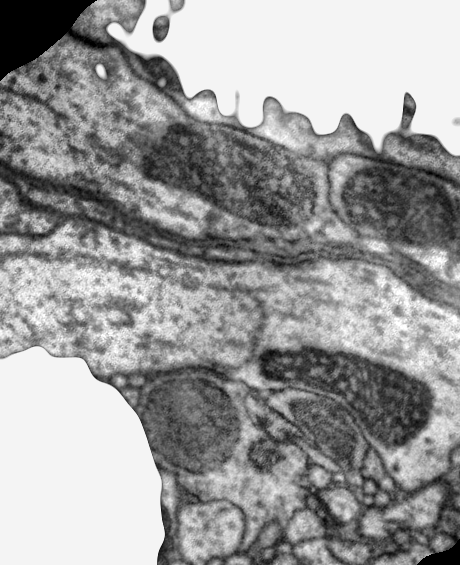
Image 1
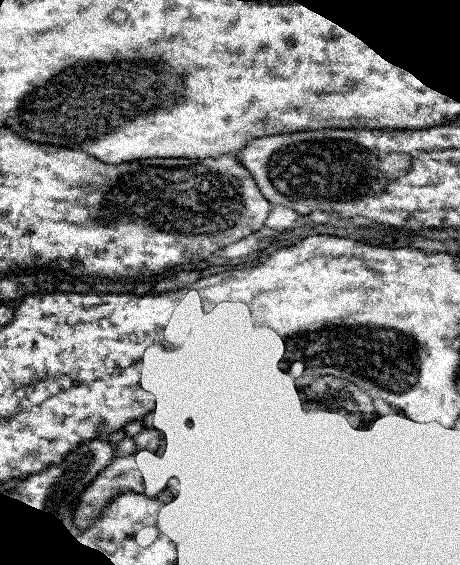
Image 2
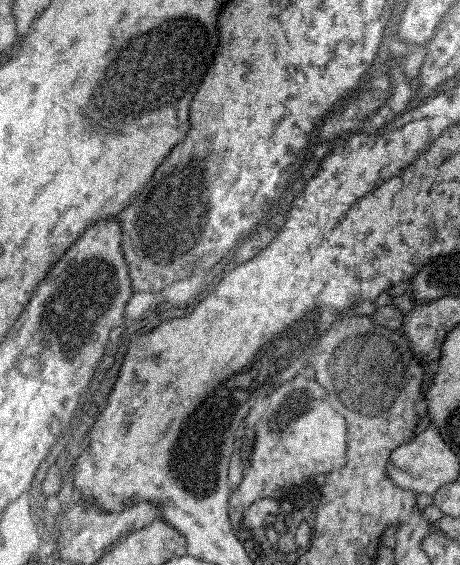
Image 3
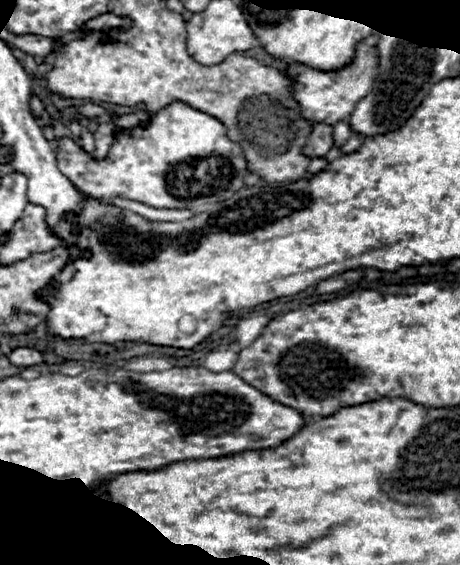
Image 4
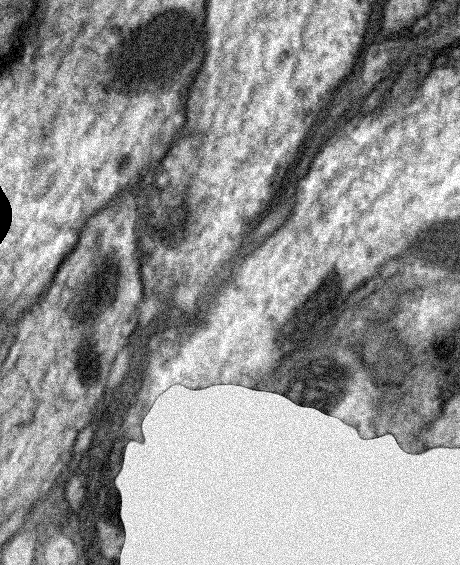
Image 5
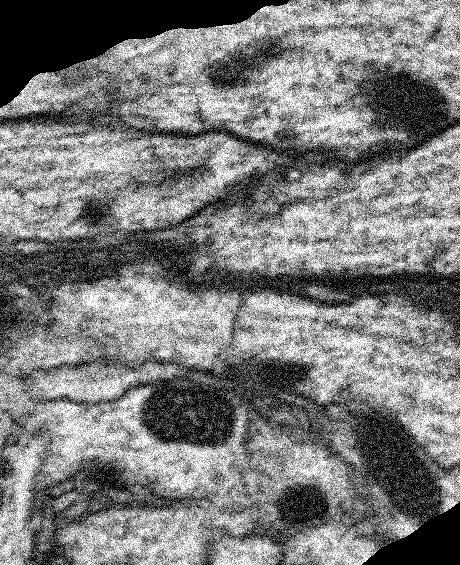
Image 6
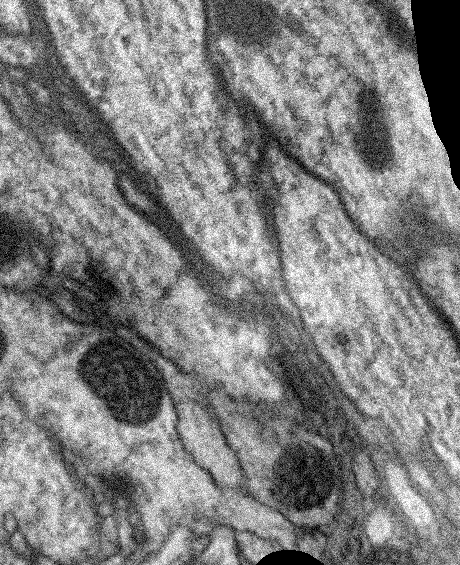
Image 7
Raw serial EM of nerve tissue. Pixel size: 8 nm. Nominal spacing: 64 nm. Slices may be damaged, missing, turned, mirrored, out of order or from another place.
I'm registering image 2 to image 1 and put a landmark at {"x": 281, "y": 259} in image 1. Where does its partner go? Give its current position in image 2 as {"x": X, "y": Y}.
{"x": 236, "y": 261}

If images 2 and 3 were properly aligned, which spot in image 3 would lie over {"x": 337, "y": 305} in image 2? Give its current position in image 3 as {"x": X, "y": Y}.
{"x": 178, "y": 396}

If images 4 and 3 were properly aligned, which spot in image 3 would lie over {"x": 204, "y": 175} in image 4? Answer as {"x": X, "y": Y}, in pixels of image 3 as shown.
{"x": 294, "y": 409}

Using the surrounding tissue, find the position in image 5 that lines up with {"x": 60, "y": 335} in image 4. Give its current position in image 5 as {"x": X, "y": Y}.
{"x": 110, "y": 462}

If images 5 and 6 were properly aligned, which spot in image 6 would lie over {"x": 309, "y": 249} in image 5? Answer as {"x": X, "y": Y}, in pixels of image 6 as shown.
{"x": 312, "y": 336}

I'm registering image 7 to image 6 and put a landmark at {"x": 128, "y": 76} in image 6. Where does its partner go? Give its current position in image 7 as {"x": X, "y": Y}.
{"x": 431, "y": 231}

